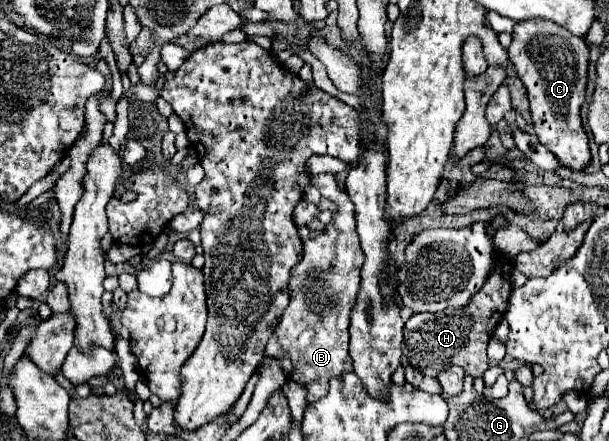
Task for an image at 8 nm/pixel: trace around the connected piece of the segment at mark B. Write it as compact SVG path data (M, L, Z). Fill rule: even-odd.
M322 173L312 177L312 185L338 207L332 223L316 239L304 241L304 257L290 275L290 305L274 327L266 345L266 355L278 357L288 379L308 387L308 403L328 393L328 381L346 371L352 371L348 355L350 313L360 291L360 269L364 253L354 223L354 207L346 191L340 191L336 175Z

